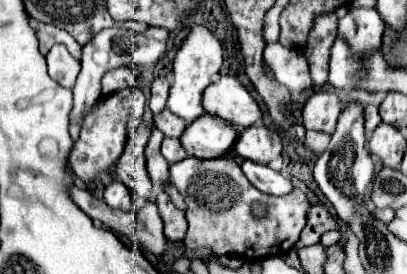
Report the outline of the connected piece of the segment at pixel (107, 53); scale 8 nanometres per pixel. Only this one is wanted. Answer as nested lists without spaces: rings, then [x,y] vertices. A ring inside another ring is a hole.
[[[113,27],[113,29],[105,29],[99,31],[85,47],[83,47],[83,63],[81,63],[81,73],[77,77],[77,83],[73,87],[73,111],[71,111],[71,137],[77,139],[79,137],[79,125],[83,121],[83,115],[87,111],[91,111],[93,103],[97,103],[97,99],[101,97],[101,77],[111,71],[117,69],[121,65],[131,65],[133,63],[133,51],[135,51],[137,43],[135,43],[135,33],[121,29],[121,27]]]

